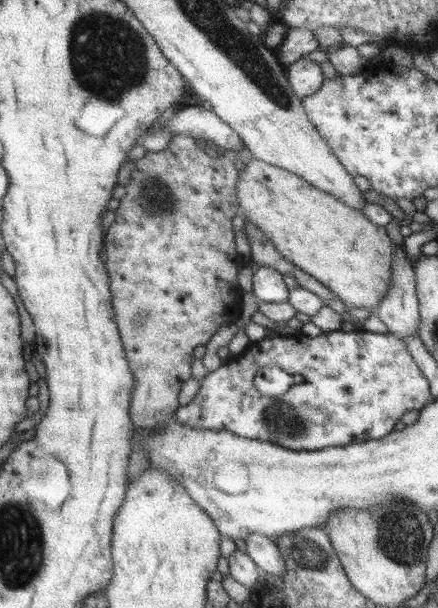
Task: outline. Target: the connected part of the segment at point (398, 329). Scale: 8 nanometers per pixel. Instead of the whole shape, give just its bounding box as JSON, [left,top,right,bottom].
[375,246,419,340]

